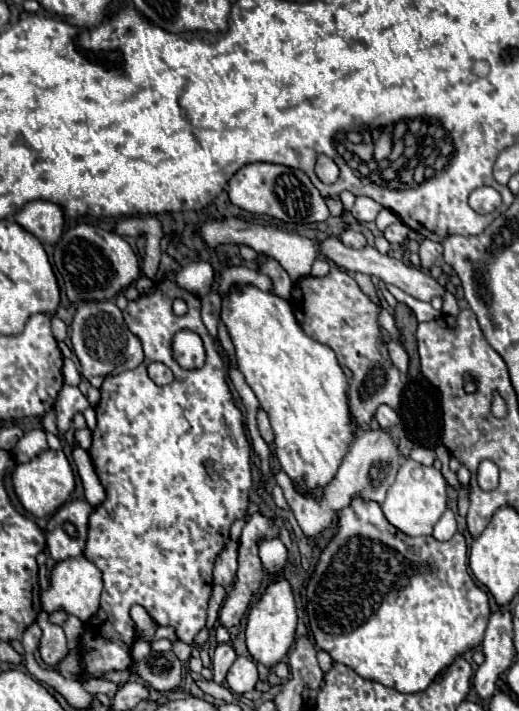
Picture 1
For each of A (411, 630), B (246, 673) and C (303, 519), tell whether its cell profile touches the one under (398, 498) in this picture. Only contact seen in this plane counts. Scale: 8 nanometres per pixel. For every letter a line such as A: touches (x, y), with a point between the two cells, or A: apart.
A: touches (393, 525)
B: apart
C: touches (392, 483)

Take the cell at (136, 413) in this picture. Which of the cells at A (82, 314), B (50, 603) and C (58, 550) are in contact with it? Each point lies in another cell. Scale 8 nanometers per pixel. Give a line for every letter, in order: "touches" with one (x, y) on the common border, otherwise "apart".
A: touches (132, 332)
B: touches (102, 585)
C: touches (87, 530)

